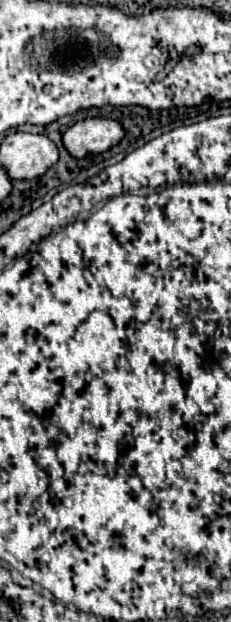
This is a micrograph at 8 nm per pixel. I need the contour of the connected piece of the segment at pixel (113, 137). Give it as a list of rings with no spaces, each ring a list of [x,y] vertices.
[[[86,118],[76,122],[64,134],[64,146],[74,158],[84,158],[88,154],[102,154],[116,146],[124,138],[124,128],[112,118]]]

